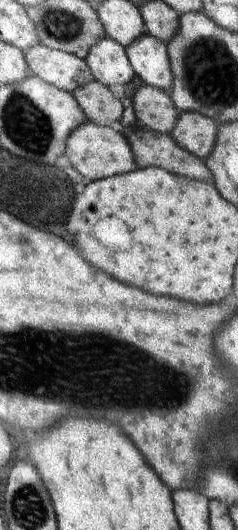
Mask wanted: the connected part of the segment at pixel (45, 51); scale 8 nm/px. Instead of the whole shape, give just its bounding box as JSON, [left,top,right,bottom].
[25,44,94,94]

